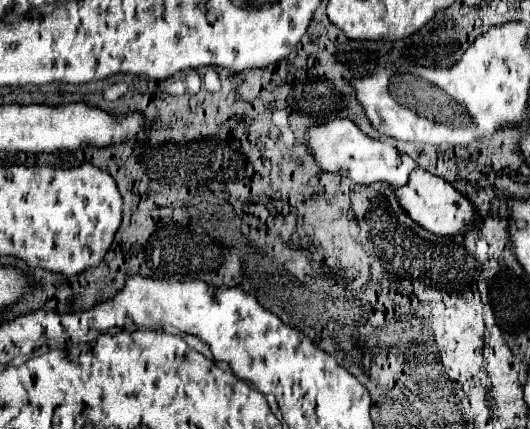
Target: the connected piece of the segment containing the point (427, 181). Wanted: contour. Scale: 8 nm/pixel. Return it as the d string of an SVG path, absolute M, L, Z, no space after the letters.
M417 168L413 172L413 176L405 188L397 188L397 198L399 198L399 204L407 210L407 214L417 224L421 224L423 228L427 228L429 232L433 232L437 236L445 236L445 238L467 236L469 232L483 226L483 218L477 214L477 208L465 194L457 192L449 182L445 182L439 176L429 174L423 168Z

